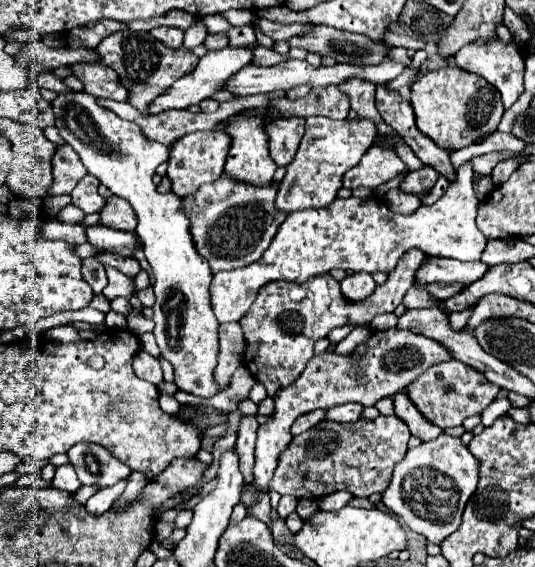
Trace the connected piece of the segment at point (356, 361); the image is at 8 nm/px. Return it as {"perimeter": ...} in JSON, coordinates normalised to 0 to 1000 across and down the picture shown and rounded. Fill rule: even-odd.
{"perimeter":[[[742,577],[693,587],[693,594],[682,605],[667,608],[660,616],[660,623],[652,623],[652,626],[630,626],[626,619],[619,619],[619,623],[604,619],[596,626],[585,626],[585,633],[578,637],[578,644],[570,647],[563,665],[555,668],[555,675],[548,675],[533,686],[521,686],[510,697],[514,725],[510,725],[507,739],[499,746],[484,750],[484,757],[480,757],[480,792],[477,792],[477,827],[473,827],[477,855],[454,859],[450,884],[465,894],[480,880],[484,866],[499,866],[499,855],[518,824],[518,810],[544,778],[540,757],[559,732],[589,725],[589,721],[619,721],[619,718],[641,714],[641,711],[671,711],[679,718],[690,718],[701,707],[738,697],[742,690],[757,686],[794,651],[802,651],[813,640],[828,640],[836,633],[843,633],[843,626],[836,623],[836,616],[824,605],[817,605],[794,591],[783,591],[772,584],[753,584]]]}

